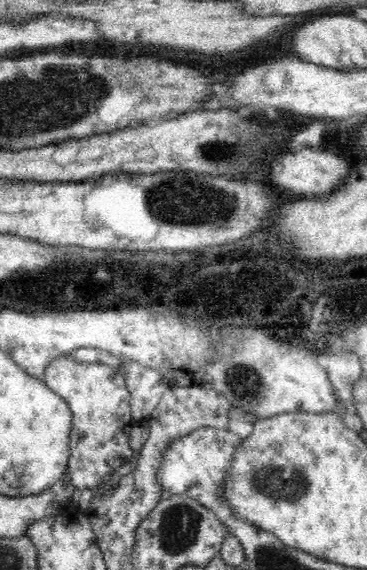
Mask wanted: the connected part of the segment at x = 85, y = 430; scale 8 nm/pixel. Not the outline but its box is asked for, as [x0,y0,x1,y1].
[42,353,135,490]

